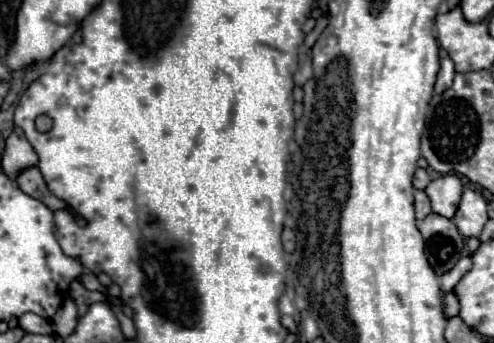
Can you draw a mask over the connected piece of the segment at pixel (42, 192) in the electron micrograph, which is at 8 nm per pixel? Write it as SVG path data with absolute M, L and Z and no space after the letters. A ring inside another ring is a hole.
M28 168L28 170L24 170L24 172L16 178L16 182L18 182L18 188L20 188L22 192L26 192L28 196L40 198L50 210L66 208L66 204L64 204L62 200L54 198L54 196L48 192L48 188L46 188L46 184L44 184L44 180L42 180L38 168Z

